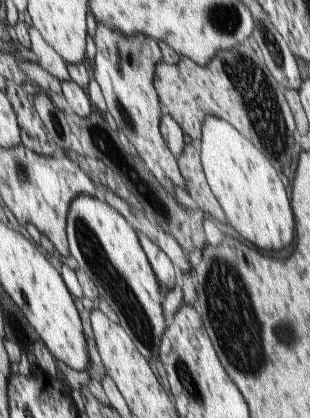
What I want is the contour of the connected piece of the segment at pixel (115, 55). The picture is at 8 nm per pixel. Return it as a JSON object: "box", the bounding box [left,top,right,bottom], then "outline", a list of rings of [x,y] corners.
{"box":[92,22,185,196],"outline":[[[102,22],[96,23],[94,34],[96,56],[92,74],[98,82],[117,128],[123,130],[130,144],[144,160],[152,176],[174,196],[176,188],[185,188],[177,158],[168,150],[160,132],[164,110],[155,89],[155,68],[163,61],[159,43],[144,34],[124,36],[118,30],[110,30]]]}

